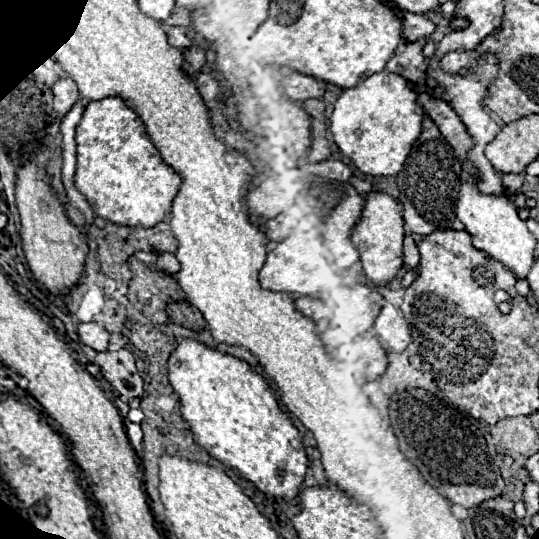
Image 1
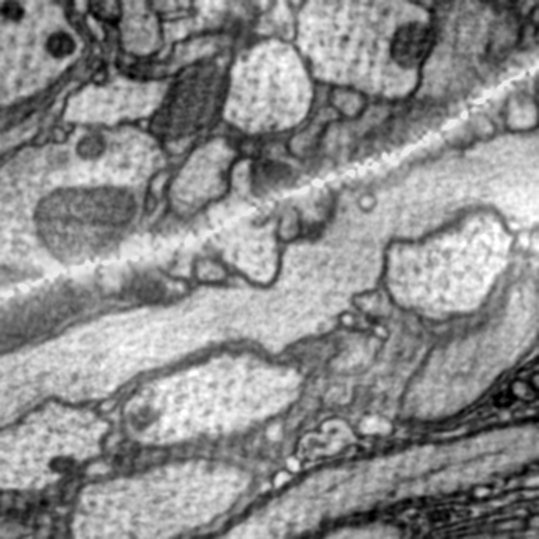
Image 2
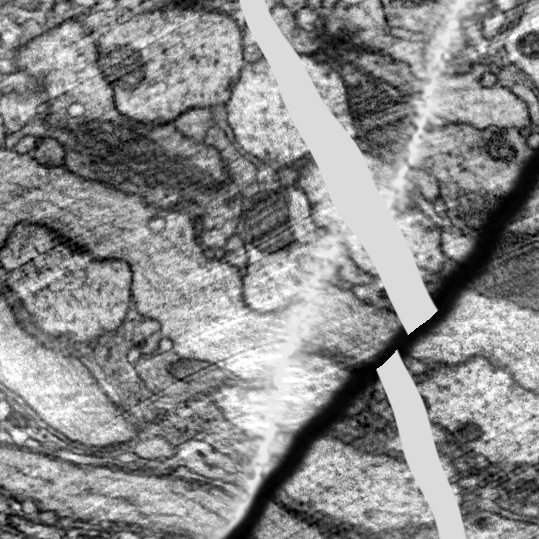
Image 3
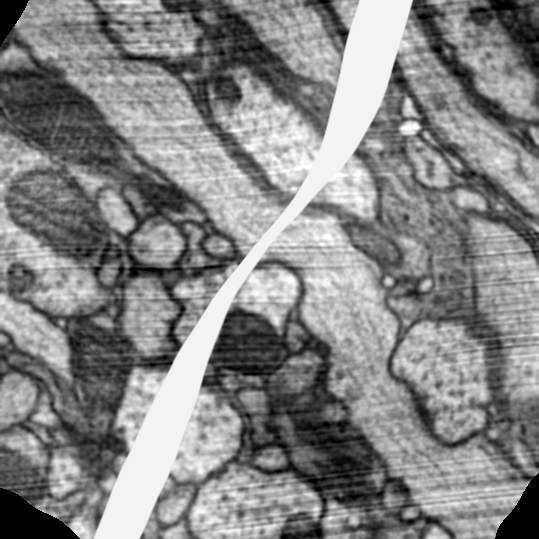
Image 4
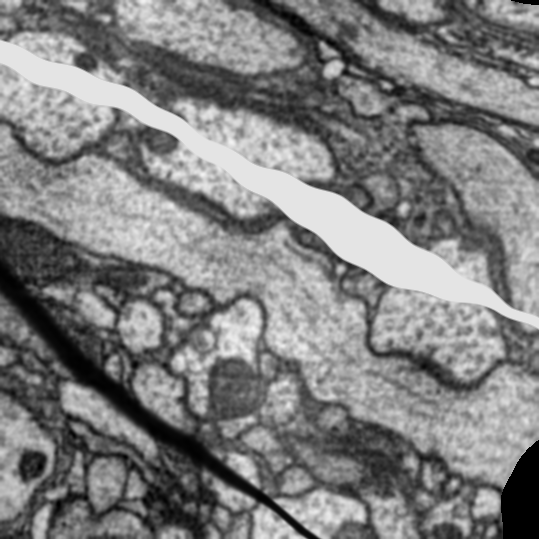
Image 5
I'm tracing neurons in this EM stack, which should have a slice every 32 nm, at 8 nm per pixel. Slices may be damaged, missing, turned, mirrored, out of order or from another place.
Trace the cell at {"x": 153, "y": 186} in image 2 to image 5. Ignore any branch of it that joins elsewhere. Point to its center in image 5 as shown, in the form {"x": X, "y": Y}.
{"x": 111, "y": 367}

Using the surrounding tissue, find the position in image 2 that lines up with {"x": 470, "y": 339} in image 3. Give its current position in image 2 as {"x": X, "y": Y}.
{"x": 58, "y": 382}

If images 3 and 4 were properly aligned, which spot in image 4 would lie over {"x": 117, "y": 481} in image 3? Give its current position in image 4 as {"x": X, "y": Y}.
{"x": 520, "y": 192}

